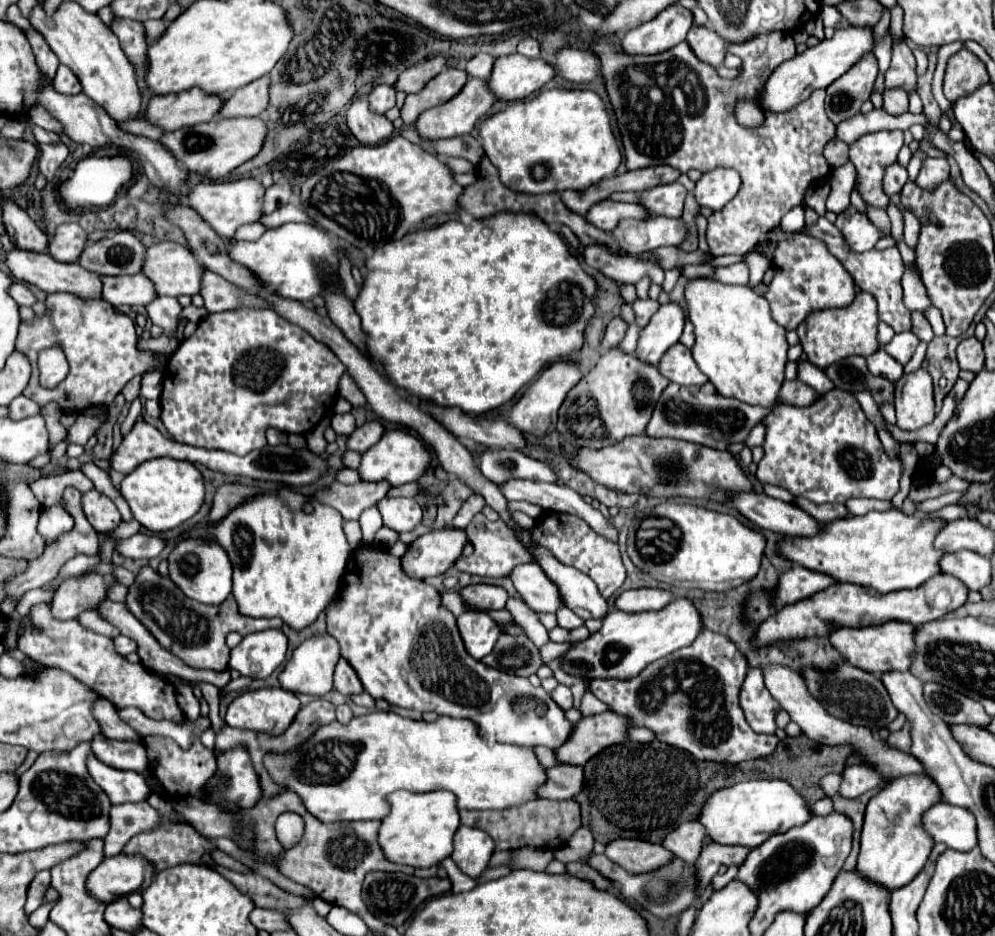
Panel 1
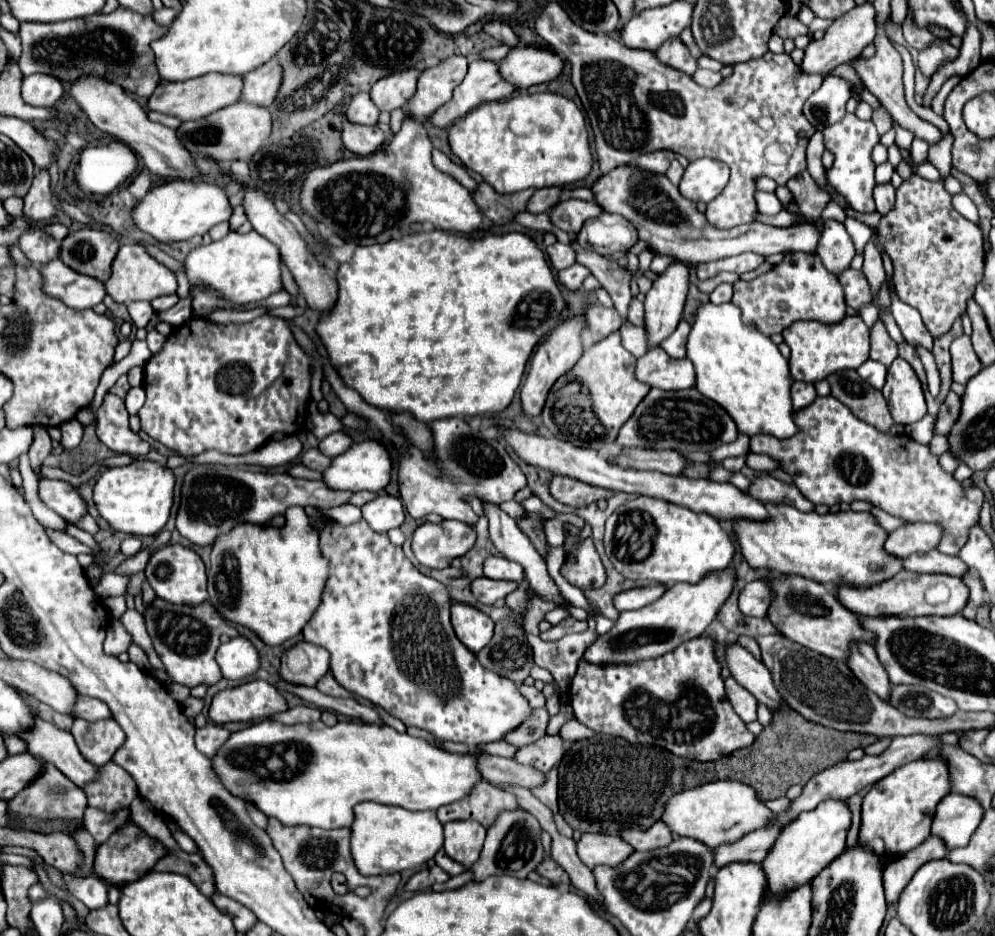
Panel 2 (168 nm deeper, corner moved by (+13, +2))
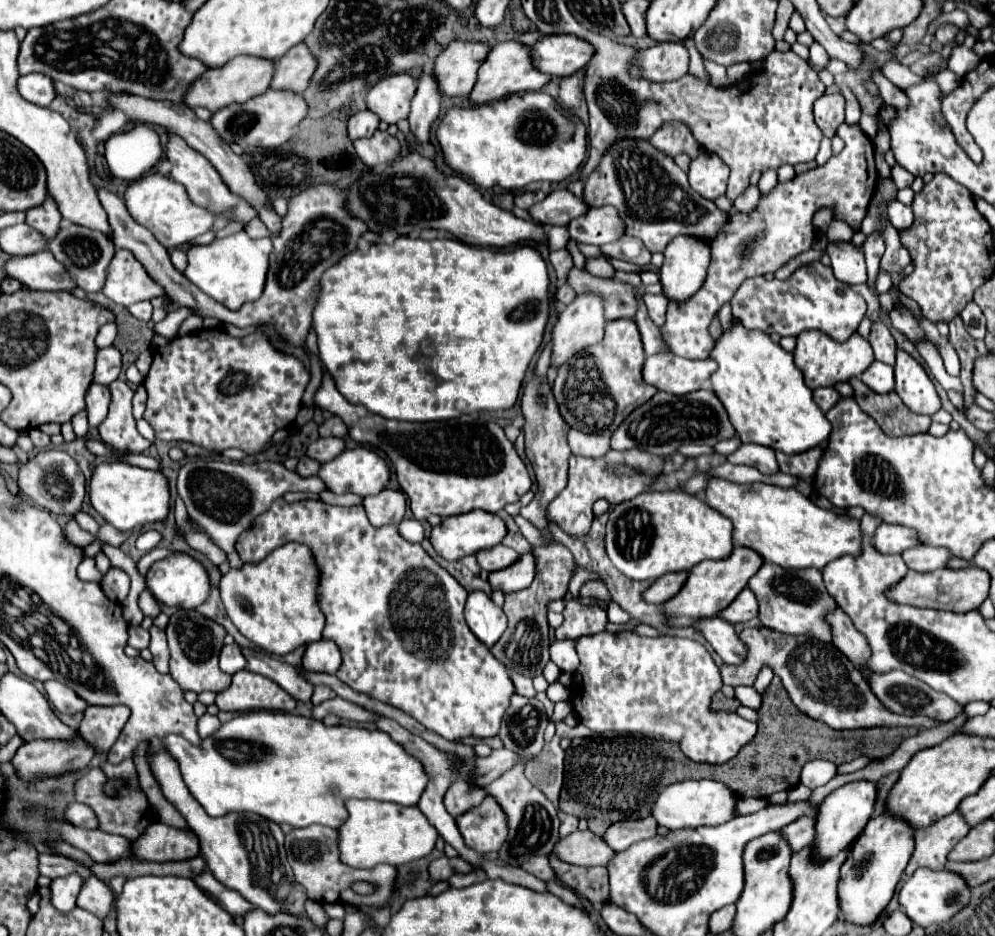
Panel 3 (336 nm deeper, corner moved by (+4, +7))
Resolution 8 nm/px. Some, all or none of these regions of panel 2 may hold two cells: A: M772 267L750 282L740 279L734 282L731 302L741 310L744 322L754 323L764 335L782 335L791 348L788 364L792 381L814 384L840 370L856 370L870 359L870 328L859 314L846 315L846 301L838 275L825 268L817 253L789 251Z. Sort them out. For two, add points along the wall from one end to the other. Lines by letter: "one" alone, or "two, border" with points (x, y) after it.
A: two, border (846, 315), (834, 323), (824, 323), (817, 319), (799, 319), (793, 321), (780, 333)

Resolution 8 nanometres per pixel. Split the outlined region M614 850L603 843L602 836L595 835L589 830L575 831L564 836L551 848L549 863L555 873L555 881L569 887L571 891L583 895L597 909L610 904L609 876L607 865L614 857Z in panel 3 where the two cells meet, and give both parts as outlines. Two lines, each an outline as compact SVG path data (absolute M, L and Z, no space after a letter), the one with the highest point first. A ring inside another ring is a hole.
M589 830L564 836L551 848L559 862L579 867L605 866L614 857L614 850L603 843L602 836Z
M554 854L549 855L555 881L583 895L597 909L610 904L609 876L606 866L579 867L559 862Z

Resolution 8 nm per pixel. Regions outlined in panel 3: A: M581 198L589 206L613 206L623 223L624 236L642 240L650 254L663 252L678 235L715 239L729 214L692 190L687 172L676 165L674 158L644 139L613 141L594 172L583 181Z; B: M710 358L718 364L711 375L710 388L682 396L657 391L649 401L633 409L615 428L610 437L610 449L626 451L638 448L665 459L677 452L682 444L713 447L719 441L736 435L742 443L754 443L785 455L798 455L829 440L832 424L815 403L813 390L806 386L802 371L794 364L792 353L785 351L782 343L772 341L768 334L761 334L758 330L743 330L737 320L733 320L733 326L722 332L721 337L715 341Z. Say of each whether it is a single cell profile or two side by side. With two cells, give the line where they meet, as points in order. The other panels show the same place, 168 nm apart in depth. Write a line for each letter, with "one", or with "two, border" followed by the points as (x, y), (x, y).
A: one
B: two, border (710, 388), (723, 406), (735, 434)

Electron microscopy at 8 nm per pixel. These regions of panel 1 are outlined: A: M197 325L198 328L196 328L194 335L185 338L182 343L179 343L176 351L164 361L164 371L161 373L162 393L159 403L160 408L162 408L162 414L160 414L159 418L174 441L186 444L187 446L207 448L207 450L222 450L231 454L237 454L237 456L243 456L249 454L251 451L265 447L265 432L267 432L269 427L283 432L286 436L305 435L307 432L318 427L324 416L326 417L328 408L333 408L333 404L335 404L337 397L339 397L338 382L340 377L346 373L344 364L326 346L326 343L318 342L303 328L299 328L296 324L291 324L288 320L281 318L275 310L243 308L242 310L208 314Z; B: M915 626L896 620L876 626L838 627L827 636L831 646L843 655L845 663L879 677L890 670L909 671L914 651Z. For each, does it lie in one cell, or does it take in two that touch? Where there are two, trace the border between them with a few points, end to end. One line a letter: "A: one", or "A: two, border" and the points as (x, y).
A: one
B: one

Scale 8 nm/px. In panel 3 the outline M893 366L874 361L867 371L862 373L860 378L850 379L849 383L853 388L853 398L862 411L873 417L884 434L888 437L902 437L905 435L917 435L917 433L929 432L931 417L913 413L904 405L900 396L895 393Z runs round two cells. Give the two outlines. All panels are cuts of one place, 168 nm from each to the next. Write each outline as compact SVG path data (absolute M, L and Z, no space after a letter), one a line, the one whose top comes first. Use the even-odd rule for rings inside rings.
M874 361L872 366L862 373L860 379L861 383L865 383L874 393L885 394L895 391L894 376L893 366Z
M860 378L849 381L853 388L853 398L862 411L873 417L884 434L888 437L902 437L929 432L931 417L913 413L904 405L895 391L874 393Z

